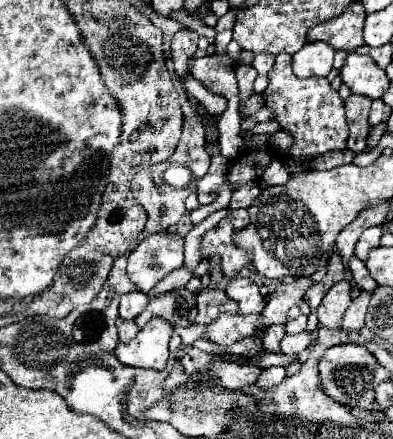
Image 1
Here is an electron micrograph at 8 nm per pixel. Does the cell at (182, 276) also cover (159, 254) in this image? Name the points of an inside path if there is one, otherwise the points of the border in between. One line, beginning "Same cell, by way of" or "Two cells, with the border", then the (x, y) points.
Two cells, with the border (148, 294), (160, 281), (162, 281), (162, 279), (166, 278), (166, 275), (169, 275), (172, 271), (178, 270), (180, 267), (183, 266)

